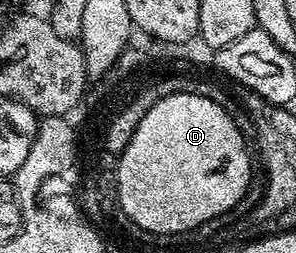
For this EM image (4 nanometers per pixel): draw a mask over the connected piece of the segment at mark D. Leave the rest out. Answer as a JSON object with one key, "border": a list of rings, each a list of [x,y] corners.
{"border":[[[177,90],[177,92],[169,91],[157,104],[150,106],[150,110],[142,118],[142,122],[138,122],[138,130],[134,130],[134,138],[130,138],[126,150],[119,153],[116,165],[119,206],[128,216],[129,221],[144,231],[159,233],[188,232],[192,228],[198,228],[203,226],[203,224],[210,223],[216,216],[220,216],[224,212],[231,211],[240,200],[244,199],[252,176],[251,158],[248,156],[241,129],[241,125],[232,121],[230,114],[217,102],[212,101],[210,97],[199,96],[193,92],[185,92],[183,90]]]}

